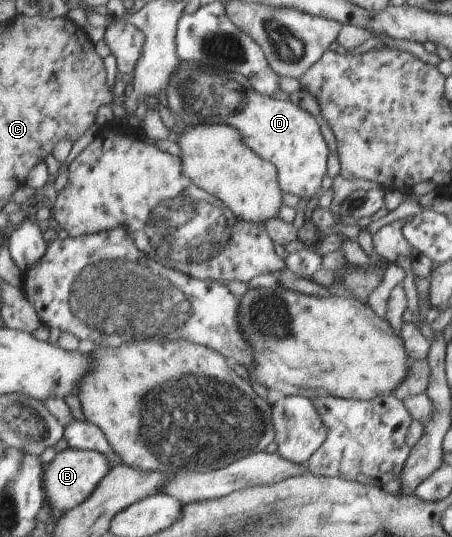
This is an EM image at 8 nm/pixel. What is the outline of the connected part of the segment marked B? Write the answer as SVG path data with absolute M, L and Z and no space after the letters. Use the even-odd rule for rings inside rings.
M66 448L45 466L43 485L47 502L52 509L63 513L75 509L76 506L79 507L81 503L91 499L91 495L95 495L95 491L102 485L103 479L111 473L113 466L111 459L105 453Z

